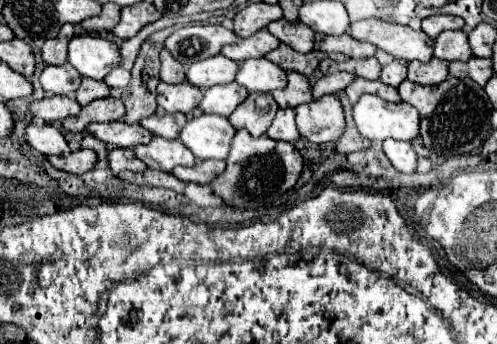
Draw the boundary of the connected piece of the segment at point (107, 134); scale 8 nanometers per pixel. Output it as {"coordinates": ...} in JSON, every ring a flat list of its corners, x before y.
{"coordinates":[[122,120,104,122,104,124,88,124,86,132,98,138,100,142,108,146,118,146,118,148,134,148,136,144,148,144,152,138,152,134,140,124,130,126]]}

